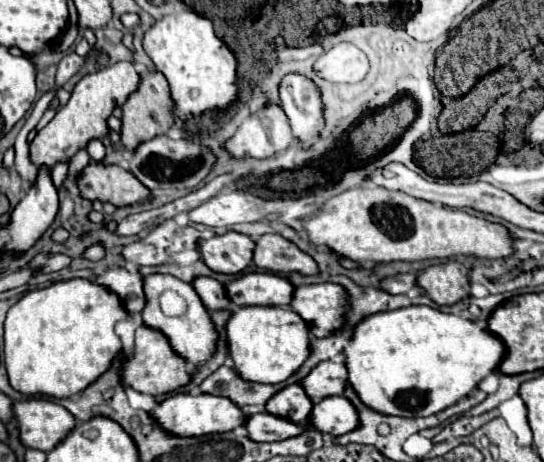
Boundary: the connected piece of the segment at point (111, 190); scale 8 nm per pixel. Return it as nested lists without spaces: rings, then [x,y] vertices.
[[[89,163],[77,179],[81,197],[109,201],[115,207],[135,205],[151,199],[151,191],[131,173],[119,165]]]

